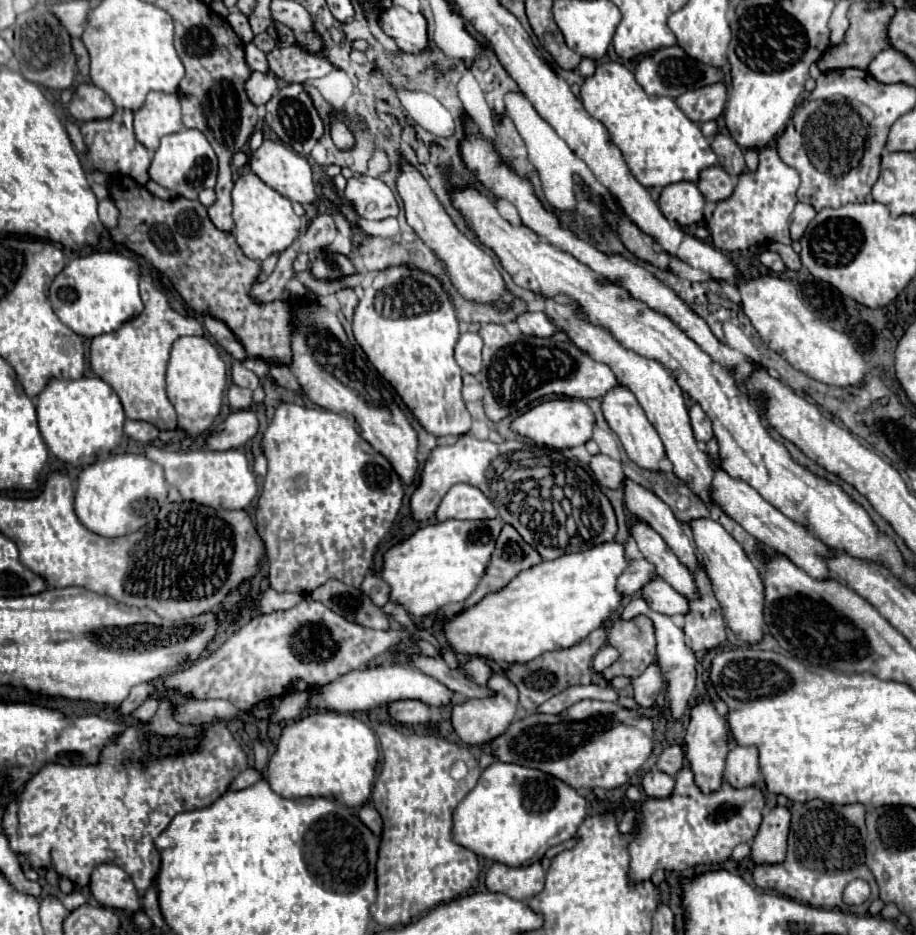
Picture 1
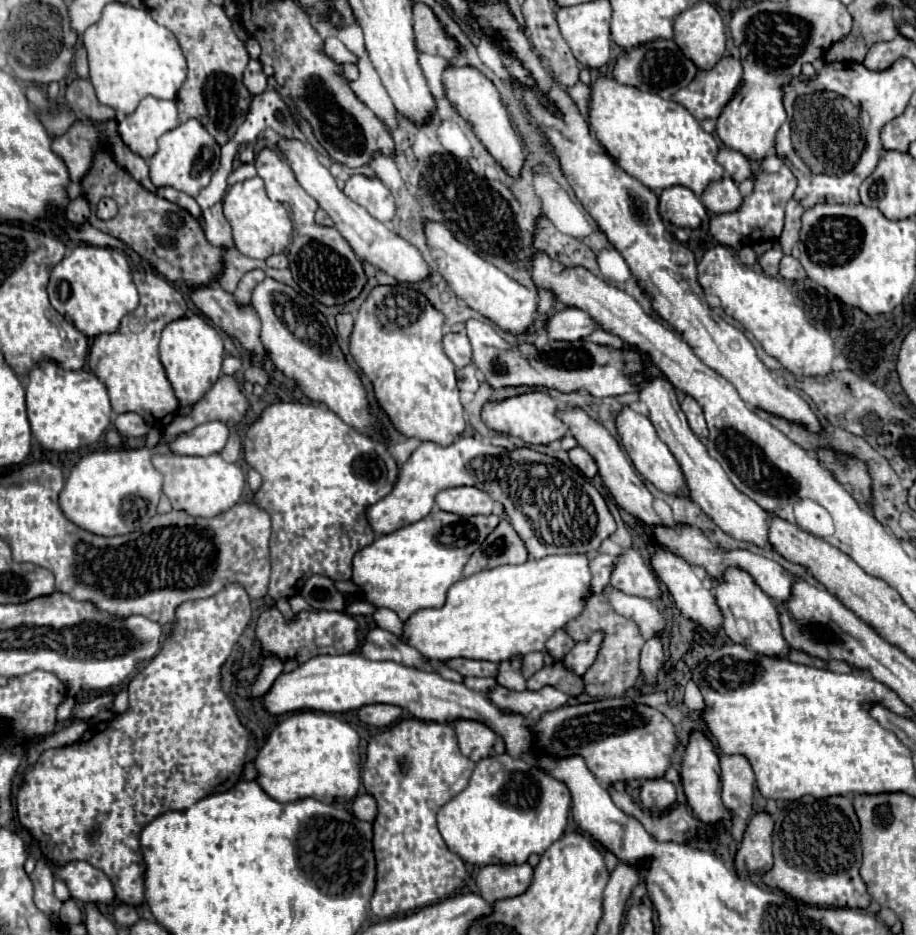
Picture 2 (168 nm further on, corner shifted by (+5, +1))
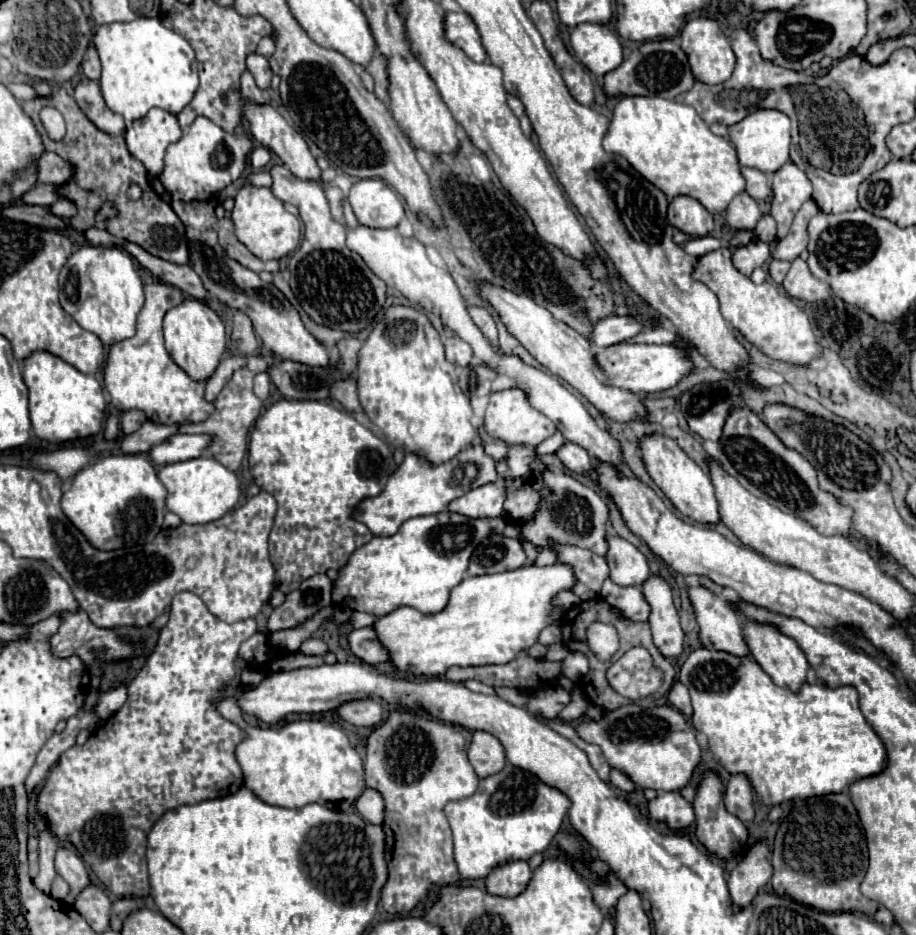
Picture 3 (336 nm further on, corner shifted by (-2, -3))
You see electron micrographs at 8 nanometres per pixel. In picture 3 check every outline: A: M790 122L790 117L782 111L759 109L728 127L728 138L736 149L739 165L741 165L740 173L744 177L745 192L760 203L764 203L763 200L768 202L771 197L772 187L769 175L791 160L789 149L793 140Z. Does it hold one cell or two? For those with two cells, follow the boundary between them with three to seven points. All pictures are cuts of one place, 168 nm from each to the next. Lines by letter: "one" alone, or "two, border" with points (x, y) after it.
A: two, border (741, 166), (755, 167), (769, 174)

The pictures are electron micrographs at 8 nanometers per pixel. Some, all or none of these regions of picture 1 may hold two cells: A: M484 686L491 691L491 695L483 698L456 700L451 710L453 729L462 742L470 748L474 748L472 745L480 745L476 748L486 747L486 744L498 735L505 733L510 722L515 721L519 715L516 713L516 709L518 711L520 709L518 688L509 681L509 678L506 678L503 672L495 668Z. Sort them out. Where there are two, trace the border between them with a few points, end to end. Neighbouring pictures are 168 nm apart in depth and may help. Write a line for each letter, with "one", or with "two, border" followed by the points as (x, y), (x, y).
A: one

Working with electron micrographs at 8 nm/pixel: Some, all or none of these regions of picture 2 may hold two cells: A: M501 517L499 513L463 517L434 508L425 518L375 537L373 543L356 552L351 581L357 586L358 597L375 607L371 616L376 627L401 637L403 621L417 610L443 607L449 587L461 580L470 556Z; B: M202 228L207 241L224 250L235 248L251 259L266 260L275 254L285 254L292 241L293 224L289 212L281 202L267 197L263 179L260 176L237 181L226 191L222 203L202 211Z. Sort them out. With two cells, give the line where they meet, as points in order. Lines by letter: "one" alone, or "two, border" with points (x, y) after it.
A: two, border (375, 609), (377, 607), (388, 607), (402, 621)
B: two, border (222, 203), (222, 214), (231, 228), (234, 245)

